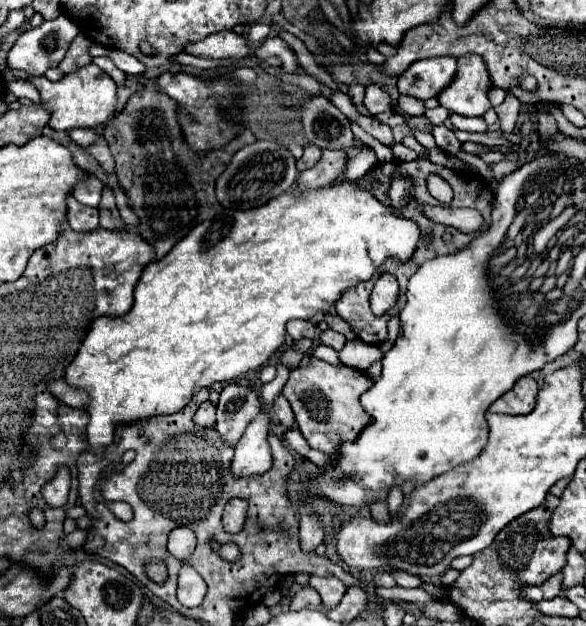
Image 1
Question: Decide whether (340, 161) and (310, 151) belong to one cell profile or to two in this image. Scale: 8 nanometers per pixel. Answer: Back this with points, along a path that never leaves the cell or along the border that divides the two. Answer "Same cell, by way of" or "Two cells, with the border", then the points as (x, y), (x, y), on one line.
Two cells, with the border (298, 174), (302, 173), (304, 170), (309, 170), (310, 168), (313, 168), (320, 161), (323, 151)

